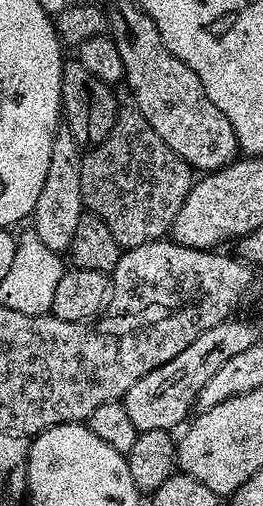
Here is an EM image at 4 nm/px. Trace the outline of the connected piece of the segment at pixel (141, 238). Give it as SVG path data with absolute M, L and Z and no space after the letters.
M137 108L123 109L119 113L116 124L112 128L112 132L108 132L106 139L98 146L91 146L82 155L82 163L80 164L80 192L82 193L82 205L87 211L96 216L100 216L100 220L104 220L104 224L108 224L108 232L112 232L112 236L116 236L118 245L123 248L139 246L140 244L148 244L149 242L157 242L165 239L171 233L174 221L176 220L176 212L180 212L180 204L184 204L184 200L188 196L191 186L196 181L195 171L180 156L176 156L176 152L172 152L172 148L168 148L168 144L164 144L164 140L160 140L160 136L156 136L156 132L148 124L148 120L144 120L144 116Z

